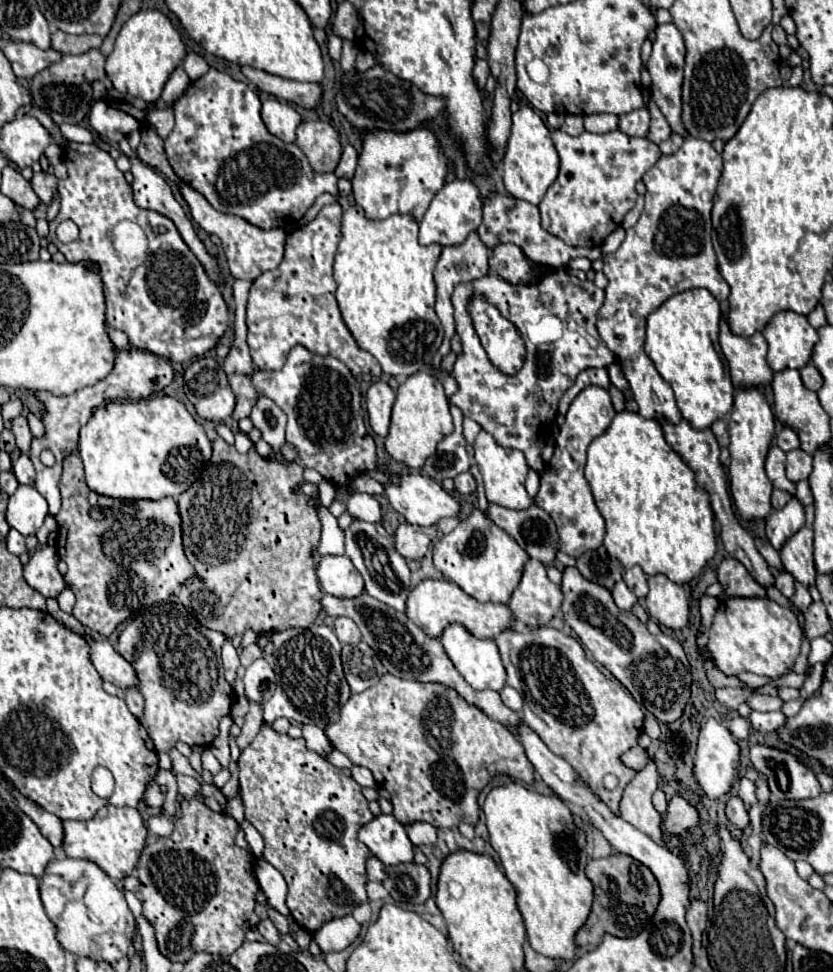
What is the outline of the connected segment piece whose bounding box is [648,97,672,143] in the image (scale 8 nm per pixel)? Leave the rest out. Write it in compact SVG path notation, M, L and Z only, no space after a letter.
M650 97L650 103L648 103L648 111L650 111L650 135L648 139L654 141L654 143L660 143L660 141L666 141L670 135L672 135L672 127L668 125L666 117L662 115L662 111L658 109L658 105L654 103L654 99Z

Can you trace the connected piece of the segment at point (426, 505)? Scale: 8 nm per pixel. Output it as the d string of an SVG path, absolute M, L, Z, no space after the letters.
M400 475L396 481L392 481L392 485L384 485L384 489L390 505L398 513L402 513L410 525L430 527L438 525L438 521L444 517L458 517L462 513L460 501L452 493L448 493L440 483L424 475Z

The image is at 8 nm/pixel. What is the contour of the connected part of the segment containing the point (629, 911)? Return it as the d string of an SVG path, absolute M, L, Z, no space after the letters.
M610 855L604 859L588 861L586 877L594 885L594 903L588 921L576 933L576 945L580 947L596 947L602 935L610 933L616 937L634 937L642 929L648 927L656 905L660 901L658 883L648 867L630 859L628 855Z

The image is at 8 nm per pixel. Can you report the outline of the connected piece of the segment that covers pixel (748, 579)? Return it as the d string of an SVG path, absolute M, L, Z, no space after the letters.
M724 559L718 567L718 583L722 585L724 593L718 597L730 599L730 597L766 597L766 589L760 587L752 575L738 563L736 559Z

